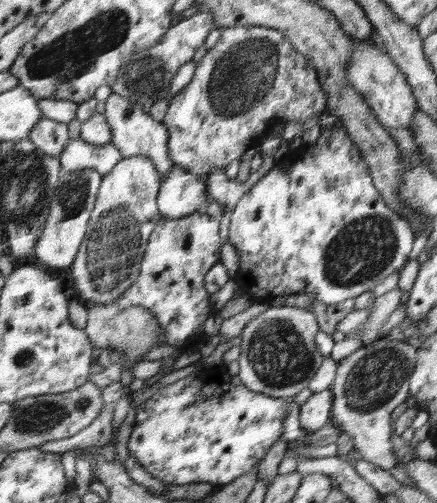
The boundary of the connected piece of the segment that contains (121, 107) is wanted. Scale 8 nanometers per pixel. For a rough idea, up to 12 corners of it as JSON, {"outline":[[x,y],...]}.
{"outline":[[112,93],[104,114],[124,159],[150,156],[161,184],[170,133],[143,104]]}

